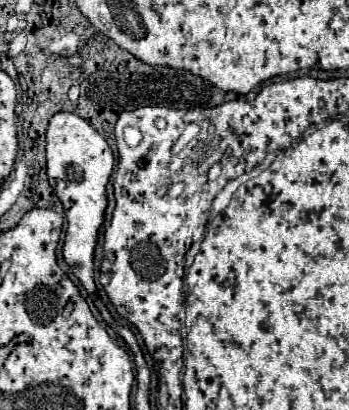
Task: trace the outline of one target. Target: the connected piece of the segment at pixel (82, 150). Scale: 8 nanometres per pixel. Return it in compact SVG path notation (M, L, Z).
M57 113L51 117L47 127L47 177L67 215L63 259L89 295L97 291L93 281L93 253L107 207L105 185L113 165L115 159L109 143L83 117L75 113Z

